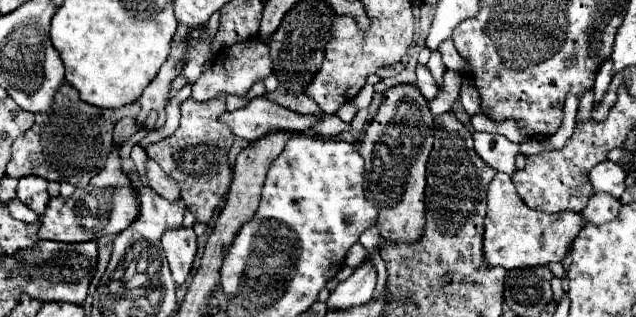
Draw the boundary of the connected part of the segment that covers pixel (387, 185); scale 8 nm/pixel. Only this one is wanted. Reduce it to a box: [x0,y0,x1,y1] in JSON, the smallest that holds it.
[356,86,434,242]

